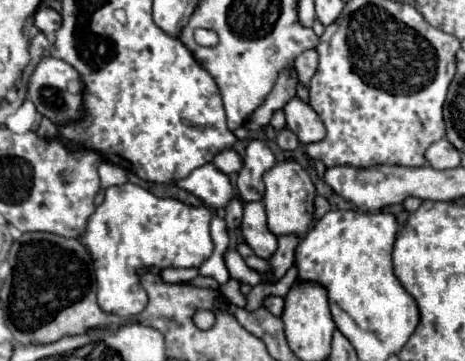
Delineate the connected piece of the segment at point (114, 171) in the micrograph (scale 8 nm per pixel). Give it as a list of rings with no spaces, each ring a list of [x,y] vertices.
[[[103,162],[99,166],[99,176],[101,176],[101,188],[95,196],[95,204],[99,206],[103,202],[103,192],[111,186],[119,186],[119,184],[125,184],[127,182],[127,172],[115,164],[109,164],[109,162]]]

